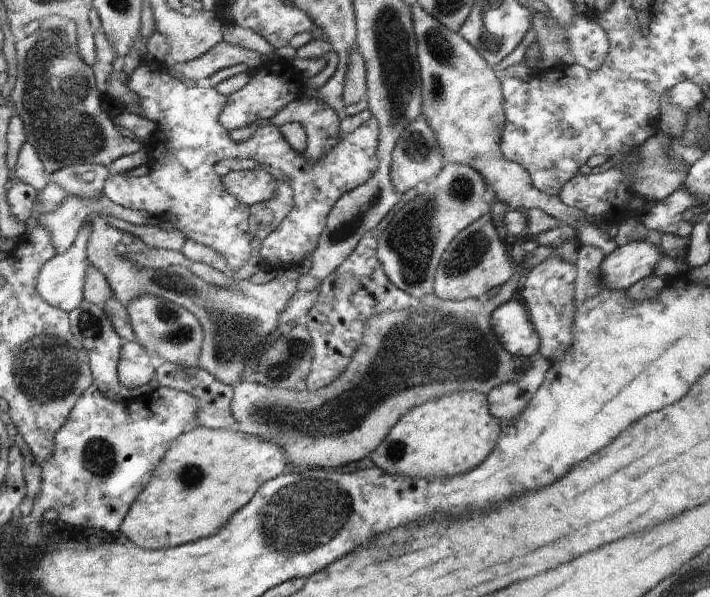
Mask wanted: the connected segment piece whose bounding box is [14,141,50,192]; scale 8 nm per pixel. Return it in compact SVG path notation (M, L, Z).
M28 141L20 149L14 174L16 174L18 182L33 186L38 192L50 179L50 174L45 172L42 161Z

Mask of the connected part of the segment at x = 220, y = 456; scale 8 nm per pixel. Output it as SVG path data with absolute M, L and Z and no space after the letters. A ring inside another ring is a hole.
M198 425L170 443L152 478L131 504L119 531L127 536L130 544L148 550L177 547L214 536L234 512L252 500L258 487L289 468L284 449L277 444L236 429L207 429Z

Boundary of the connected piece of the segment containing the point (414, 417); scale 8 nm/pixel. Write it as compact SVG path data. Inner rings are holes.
M474 391L453 392L402 416L369 458L376 467L394 476L456 476L467 473L486 460L497 445L500 431L500 419L490 414L486 395Z

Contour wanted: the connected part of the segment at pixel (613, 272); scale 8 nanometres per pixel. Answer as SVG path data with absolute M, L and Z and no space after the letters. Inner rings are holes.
M632 241L625 246L616 246L605 256L601 264L601 282L609 289L624 289L626 291L639 280L652 275L661 256L661 249L646 241Z

